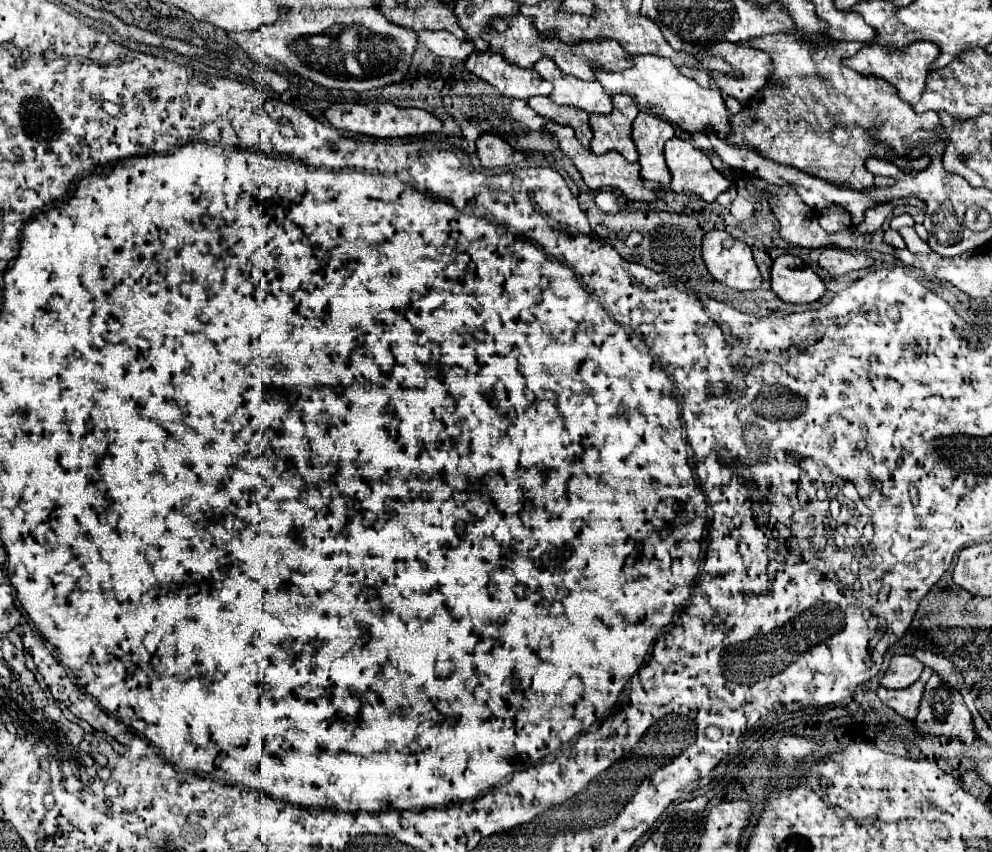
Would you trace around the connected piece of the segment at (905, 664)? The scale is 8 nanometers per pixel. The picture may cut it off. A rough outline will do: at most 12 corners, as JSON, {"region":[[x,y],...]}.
{"region":[[894,656],[880,682],[884,688],[908,688],[924,664],[914,656]]}

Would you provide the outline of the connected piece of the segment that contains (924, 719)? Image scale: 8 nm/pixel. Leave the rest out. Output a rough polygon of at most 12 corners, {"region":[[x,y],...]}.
{"region":[[938,674],[926,682],[916,730],[976,740],[962,694]]}

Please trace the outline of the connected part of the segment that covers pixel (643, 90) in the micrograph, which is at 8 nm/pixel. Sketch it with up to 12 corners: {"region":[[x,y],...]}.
{"region":[[630,56],[632,66],[590,66],[610,96],[686,132],[730,132],[718,88],[682,76],[668,58]]}

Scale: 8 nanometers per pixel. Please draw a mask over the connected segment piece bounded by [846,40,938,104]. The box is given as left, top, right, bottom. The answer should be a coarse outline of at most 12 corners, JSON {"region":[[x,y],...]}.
{"region":[[932,42],[864,46],[846,66],[874,74],[918,102],[930,64]]}

